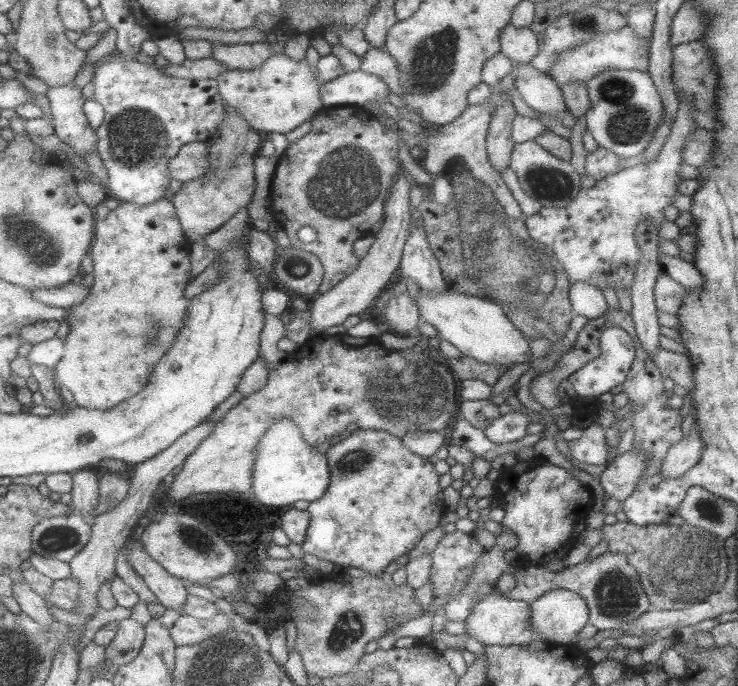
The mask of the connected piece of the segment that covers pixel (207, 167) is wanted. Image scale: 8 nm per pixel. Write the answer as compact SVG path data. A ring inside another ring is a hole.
M207 142L188 143L171 160L170 167L172 176L184 183L205 177L211 171L211 148Z

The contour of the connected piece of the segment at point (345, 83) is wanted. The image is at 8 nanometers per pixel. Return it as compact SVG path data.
M363 69L343 74L321 86L321 95L326 107L387 103L392 92L382 76L370 74Z

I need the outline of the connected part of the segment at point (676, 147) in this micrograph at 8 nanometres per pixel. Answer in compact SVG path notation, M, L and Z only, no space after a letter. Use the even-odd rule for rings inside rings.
M679 98L679 111L676 120L672 125L672 130L662 147L662 152L656 160L648 164L637 164L615 175L608 175L607 178L597 181L592 188L582 188L578 198L574 199L564 208L544 207L538 215L526 219L531 236L535 237L541 243L552 247L552 250L564 264L564 270L571 279L571 285L584 283L598 288L598 290L612 289L617 292L618 289L632 292L634 276L638 270L638 261L640 261L641 250L636 242L636 225L642 219L652 221L659 229L662 221L666 221L663 216L663 209L669 204L674 204L673 196L677 193L676 185L684 179L680 174L679 168L682 163L681 150L685 145L689 134L697 127L692 119L691 111L697 110L693 102L687 102L685 98Z

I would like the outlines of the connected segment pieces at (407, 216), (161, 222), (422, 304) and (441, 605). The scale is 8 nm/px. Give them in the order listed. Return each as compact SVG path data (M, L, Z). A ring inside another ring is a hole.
M406 174L400 175L387 204L385 223L376 234L377 240L371 251L363 259L361 268L348 276L348 279L341 283L339 287L336 287L332 292L324 293L315 301L312 308L313 318L311 323L312 330L316 332L316 335L322 334L327 328L343 325L350 316L366 312L376 302L376 298L380 298L380 294L388 289L388 285L393 284L396 280L394 274L397 274L398 270L401 271L405 248L412 234L414 206L411 194L415 184Z
M164 198L160 202L150 205L128 201L121 202L118 208L111 211L106 219L97 221L97 239L92 246L93 261L95 262L95 284L88 300L72 307L74 314L69 314L65 320L66 323L70 324L72 330L65 338L66 358L62 359L55 368L59 384L66 386L75 396L75 405L86 406L90 409L110 410L114 406L119 407L118 404L124 403L128 398L140 394L147 387L148 382L151 382L152 374L156 372L156 366L162 362L162 358L172 350L172 346L179 340L180 333L184 331L184 326L186 326L191 314L192 299L188 298L187 289L195 279L192 276L193 245L194 242L189 238L186 229L183 227L183 221L179 216L179 209L174 200Z
M421 288L417 302L423 320L437 328L443 339L468 356L500 366L513 366L519 362L528 362L532 358L528 336L516 327L507 310L496 301L462 294L452 289L450 292L436 294Z
M457 530L453 533L446 532L439 547L433 552L434 566L432 567L431 582L435 586L435 599L433 608L436 612L446 608L450 602L461 597L461 594L470 584L471 578L478 568L480 559L486 554L486 546L474 533Z

